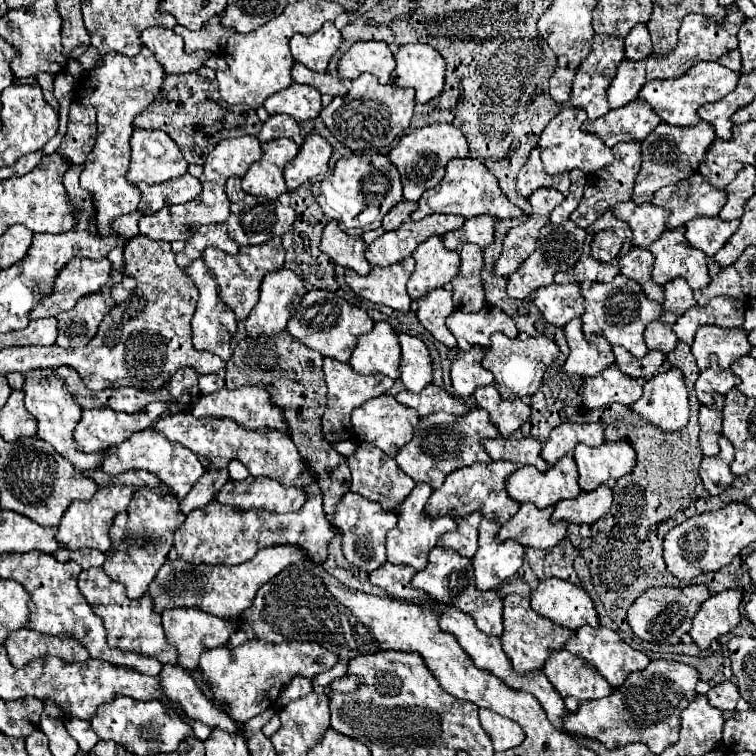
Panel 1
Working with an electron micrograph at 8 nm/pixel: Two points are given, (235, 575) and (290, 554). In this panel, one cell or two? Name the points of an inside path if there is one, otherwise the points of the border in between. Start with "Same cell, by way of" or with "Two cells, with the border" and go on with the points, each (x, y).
Same cell, by way of (262, 570)

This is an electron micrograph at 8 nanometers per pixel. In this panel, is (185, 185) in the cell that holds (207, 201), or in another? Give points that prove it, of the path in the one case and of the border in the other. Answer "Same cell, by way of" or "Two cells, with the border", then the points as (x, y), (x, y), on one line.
Two cells, with the border (143, 215), (154, 214), (154, 212), (166, 206), (185, 204), (195, 200), (202, 193), (202, 183), (199, 179)

